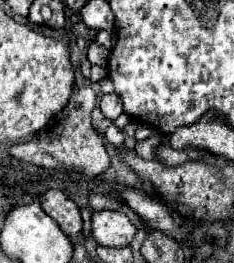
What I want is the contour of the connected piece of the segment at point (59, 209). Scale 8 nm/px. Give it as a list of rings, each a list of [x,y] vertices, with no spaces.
[[[62,188],[46,190],[44,196],[40,198],[40,204],[44,212],[52,216],[70,238],[80,236],[80,230],[82,230],[80,208],[78,204],[74,204],[74,200],[70,200],[70,196],[66,196]]]

